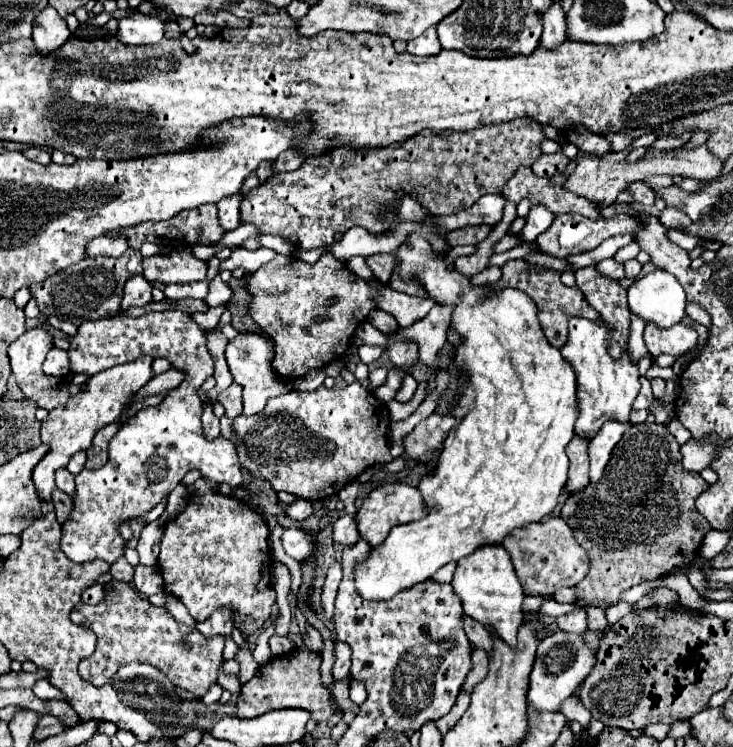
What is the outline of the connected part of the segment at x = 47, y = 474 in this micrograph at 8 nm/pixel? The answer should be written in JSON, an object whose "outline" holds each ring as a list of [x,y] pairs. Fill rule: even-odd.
{"outline":[[[140,356],[134,362],[110,368],[106,372],[88,376],[84,390],[76,396],[70,396],[66,404],[50,410],[46,420],[42,420],[42,442],[50,446],[50,452],[38,462],[34,468],[34,484],[38,488],[38,496],[42,502],[50,502],[50,494],[54,490],[54,472],[68,464],[74,452],[80,452],[84,448],[90,448],[92,438],[100,428],[106,424],[118,422],[124,406],[134,400],[134,396],[148,384],[148,380],[154,378],[152,372],[152,358]]]}

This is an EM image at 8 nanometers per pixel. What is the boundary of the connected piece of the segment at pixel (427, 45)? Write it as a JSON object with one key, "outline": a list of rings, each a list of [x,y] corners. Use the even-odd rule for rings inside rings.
{"outline":[[[428,28],[428,32],[410,40],[408,48],[406,48],[406,52],[416,54],[416,56],[436,56],[440,50],[442,50],[442,46],[436,36],[436,28]]]}

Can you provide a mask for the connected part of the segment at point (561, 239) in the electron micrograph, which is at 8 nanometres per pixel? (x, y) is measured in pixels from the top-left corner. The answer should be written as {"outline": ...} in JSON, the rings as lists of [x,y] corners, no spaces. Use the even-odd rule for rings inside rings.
{"outline":[[[564,214],[564,216],[556,216],[554,222],[550,224],[550,228],[546,232],[542,232],[534,244],[542,254],[548,256],[556,256],[556,258],[568,258],[572,254],[582,254],[588,250],[594,250],[600,242],[604,242],[610,236],[616,234],[632,234],[636,236],[636,228],[640,226],[640,220],[632,220],[632,216],[616,216],[616,220],[608,220],[608,218],[600,218],[596,222],[580,216],[580,214]]]}

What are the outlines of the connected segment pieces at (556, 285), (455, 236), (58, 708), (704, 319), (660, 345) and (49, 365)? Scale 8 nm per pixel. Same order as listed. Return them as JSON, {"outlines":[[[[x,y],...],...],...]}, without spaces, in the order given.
{"outlines":[[[[510,260],[508,264],[504,264],[502,268],[502,278],[498,282],[494,282],[490,288],[494,288],[494,292],[500,288],[516,288],[516,290],[522,290],[526,292],[536,308],[538,308],[538,320],[540,320],[540,326],[548,338],[548,342],[556,348],[562,348],[568,340],[568,320],[572,316],[580,316],[580,318],[588,318],[588,320],[594,320],[594,322],[600,322],[600,314],[596,310],[590,308],[590,304],[584,300],[584,294],[574,286],[574,288],[568,288],[560,282],[560,274],[554,272],[554,270],[540,270],[540,272],[526,272],[526,268],[532,266],[524,260]]],[[[466,226],[460,230],[452,230],[452,234],[448,234],[448,240],[452,246],[478,244],[490,234],[490,230],[492,230],[492,226]]],[[[50,700],[48,702],[48,708],[50,708],[50,714],[54,714],[62,722],[64,730],[76,726],[78,716],[76,716],[76,712],[66,702],[62,702],[62,700]]],[[[688,302],[686,304],[686,314],[692,318],[692,320],[696,320],[696,322],[700,322],[702,326],[706,326],[706,330],[712,326],[712,322],[710,322],[710,316],[706,314],[706,310],[700,306],[700,304],[694,304],[694,302]]],[[[646,324],[644,330],[644,344],[648,352],[656,358],[660,354],[670,354],[670,356],[682,356],[696,348],[698,344],[698,332],[690,326],[676,324],[666,330],[652,328],[652,324]]],[[[52,348],[52,352],[48,352],[46,362],[44,362],[44,372],[50,376],[68,376],[70,368],[68,368],[68,354],[64,350]]]]}

